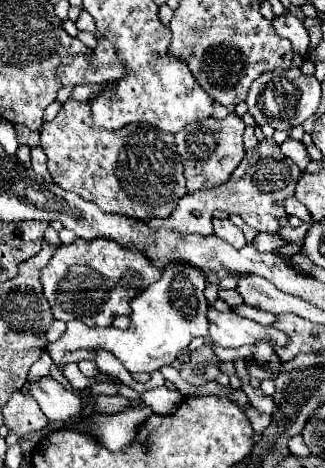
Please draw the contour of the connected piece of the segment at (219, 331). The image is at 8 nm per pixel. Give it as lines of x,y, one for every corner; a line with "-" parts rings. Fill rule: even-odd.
212,304
208,308
208,324
212,342
222,348
240,348
244,344
254,344
258,340
274,340
276,344
286,344
286,336
272,326
256,324
248,318
240,318
234,312
222,314

